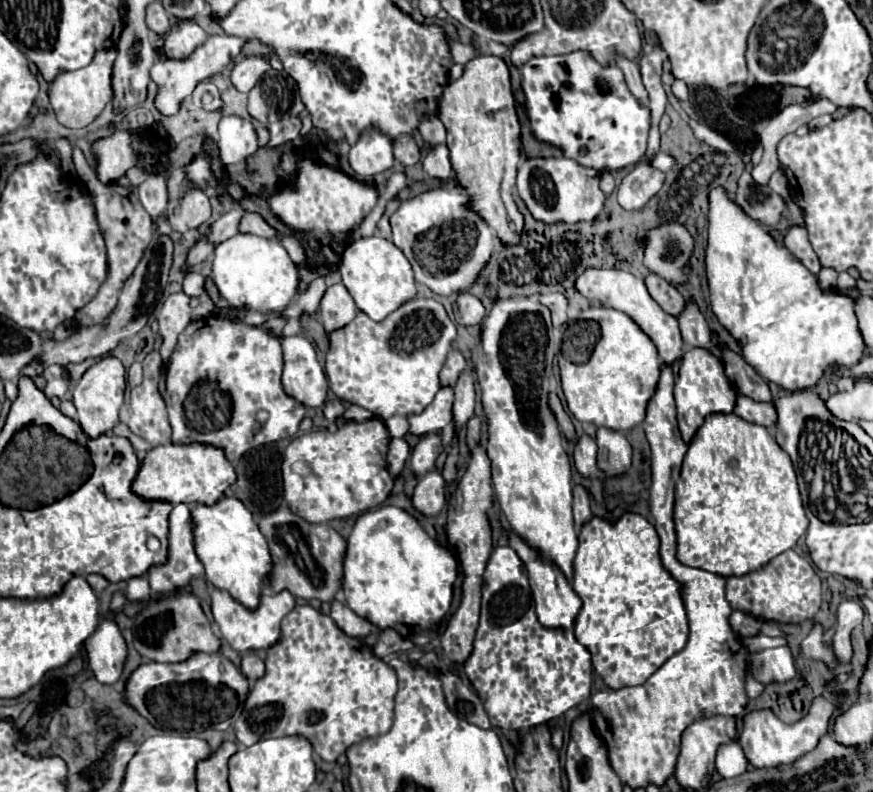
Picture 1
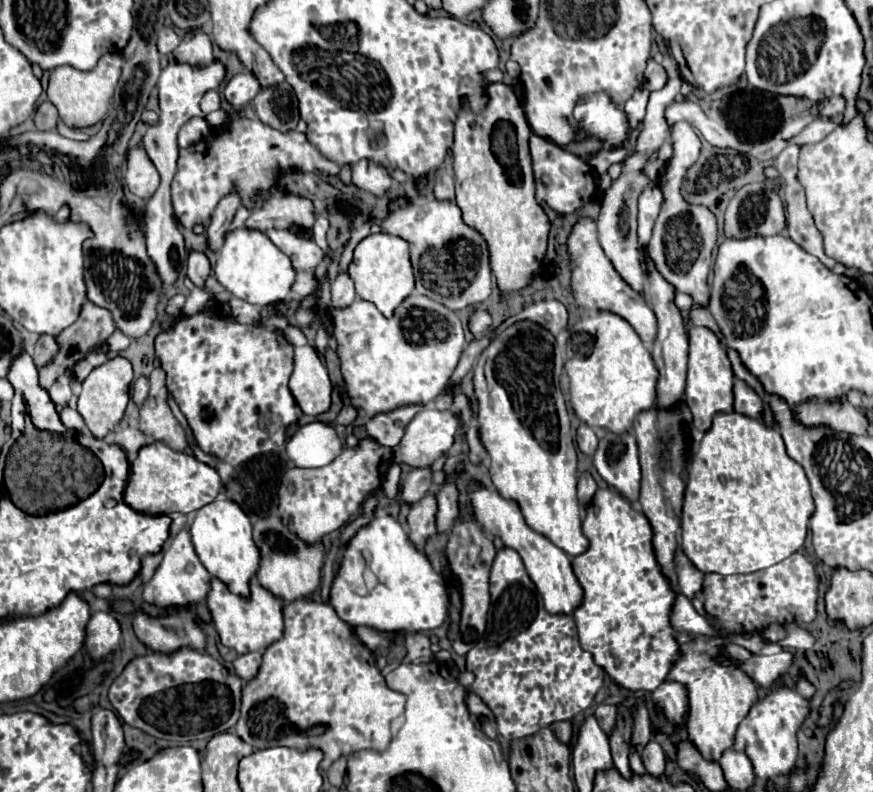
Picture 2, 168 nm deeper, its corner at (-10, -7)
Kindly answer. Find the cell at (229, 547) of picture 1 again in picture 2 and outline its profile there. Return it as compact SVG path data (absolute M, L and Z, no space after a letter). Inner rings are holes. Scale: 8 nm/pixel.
M224 498L206 504L204 508L196 510L190 526L190 536L204 568L220 582L224 582L232 594L246 598L250 594L250 578L258 570L260 552L252 542L252 524L242 508L236 502Z

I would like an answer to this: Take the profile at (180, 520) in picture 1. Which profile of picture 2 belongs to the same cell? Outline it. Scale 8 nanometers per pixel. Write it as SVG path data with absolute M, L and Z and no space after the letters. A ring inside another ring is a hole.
M182 530L168 542L164 558L162 558L160 566L156 568L152 580L144 586L142 596L148 604L154 604L158 608L170 608L170 606L184 608L184 606L190 606L190 604L198 604L206 598L208 582L210 582L210 574L200 564L200 558L196 556L196 552L192 548L192 540L188 536L188 530Z

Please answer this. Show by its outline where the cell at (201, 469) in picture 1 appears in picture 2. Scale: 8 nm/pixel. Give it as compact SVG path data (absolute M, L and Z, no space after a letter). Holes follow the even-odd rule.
M152 442L140 448L136 460L130 464L128 484L124 488L124 502L144 514L188 514L204 504L210 504L222 488L222 480L214 468L198 462L194 456L176 452L164 442Z

